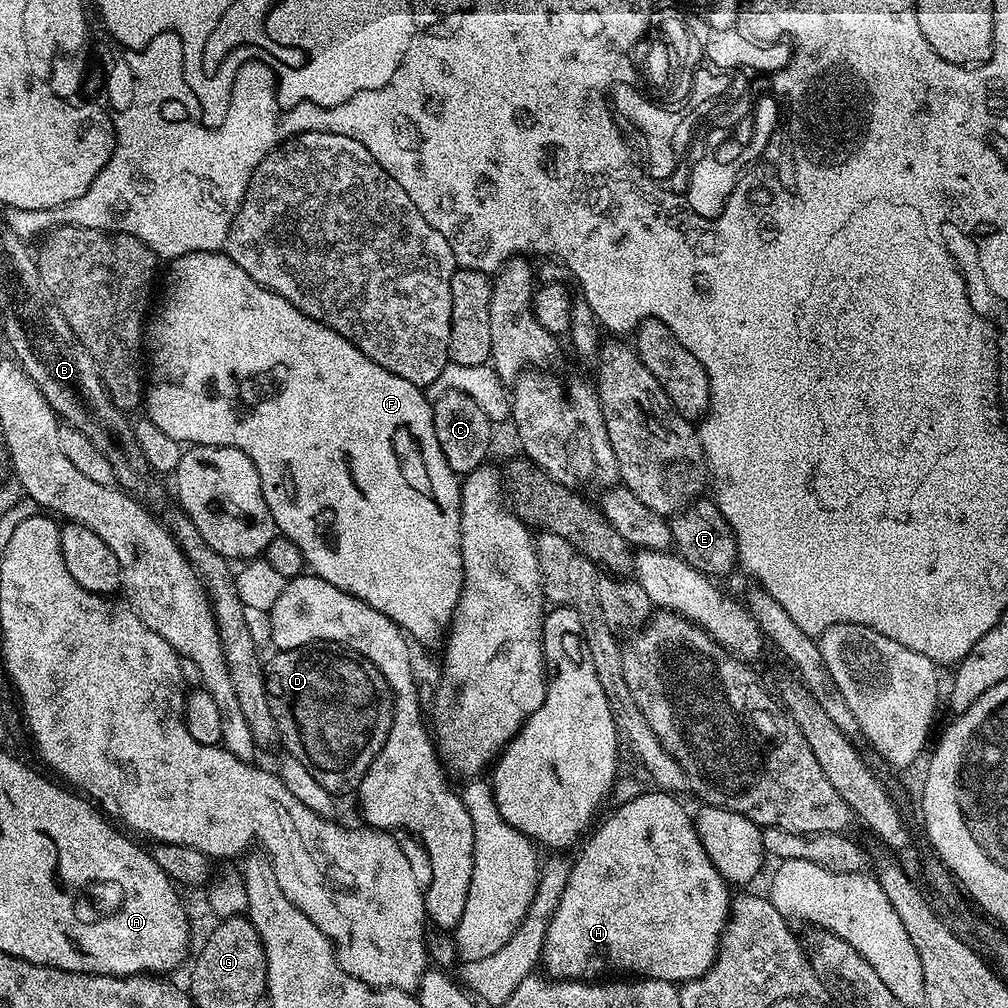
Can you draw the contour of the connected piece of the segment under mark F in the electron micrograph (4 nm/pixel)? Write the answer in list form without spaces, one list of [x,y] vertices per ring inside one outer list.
[[[223,251],[186,254],[171,261],[167,268],[168,277],[164,280],[164,293],[160,296],[160,312],[153,311],[146,324],[146,360],[150,367],[146,372],[142,408],[148,411],[145,412],[147,419],[152,420],[158,430],[180,441],[181,445],[220,444],[223,448],[237,448],[246,453],[260,475],[262,494],[266,498],[266,506],[270,506],[277,533],[290,538],[290,542],[302,550],[311,575],[374,606],[374,610],[386,614],[386,618],[394,621],[415,643],[417,640],[428,648],[436,643],[439,645],[456,615],[456,606],[464,589],[464,559],[460,553],[462,480],[454,470],[450,470],[442,454],[442,446],[438,446],[432,404],[424,397],[425,389],[414,386],[414,382],[406,382],[406,378],[398,378],[398,374],[390,374],[390,370],[382,370],[378,362],[366,358],[366,354],[342,338],[342,334],[302,314],[298,306],[254,282],[254,278],[250,278],[250,274],[246,274],[246,270],[242,270],[242,266],[238,266],[238,262],[231,260]]]

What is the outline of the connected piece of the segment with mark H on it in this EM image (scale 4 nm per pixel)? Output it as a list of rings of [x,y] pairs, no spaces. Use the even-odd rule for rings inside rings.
[[[641,791],[639,796],[627,800],[625,804],[613,807],[613,812],[608,817],[606,817],[607,815],[603,817],[604,825],[600,829],[597,827],[583,841],[582,847],[579,849],[579,851],[581,850],[580,857],[576,861],[574,859],[571,861],[562,902],[558,902],[558,910],[552,915],[552,920],[548,923],[546,930],[542,968],[549,977],[592,982],[608,974],[603,974],[603,972],[608,972],[613,968],[616,971],[613,973],[616,974],[631,974],[633,977],[645,980],[665,980],[679,986],[685,980],[693,980],[706,974],[706,970],[710,970],[710,966],[716,961],[716,955],[720,949],[720,935],[724,933],[724,927],[728,924],[728,914],[733,902],[733,897],[728,896],[730,884],[724,880],[722,874],[714,866],[714,862],[707,856],[707,852],[699,840],[699,834],[696,832],[693,817],[690,814],[688,817],[687,810],[676,801],[679,799],[666,792],[651,791]]]

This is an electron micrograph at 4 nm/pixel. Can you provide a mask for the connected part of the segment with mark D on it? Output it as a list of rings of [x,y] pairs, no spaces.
[[[307,644],[294,650],[277,651],[275,655],[276,657],[272,661],[267,661],[264,664],[264,681],[270,698],[270,710],[274,714],[274,722],[280,735],[279,743],[282,748],[284,744],[283,751],[287,755],[293,756],[298,762],[302,762],[302,766],[306,766],[306,770],[310,770],[310,774],[314,774],[314,782],[318,782],[318,786],[322,786],[328,792],[333,794],[341,794],[340,792],[355,793],[360,787],[366,770],[370,770],[370,762],[374,762],[378,750],[382,750],[382,746],[386,742],[386,734],[390,734],[393,695],[388,688],[386,678],[382,678],[380,670],[374,666],[374,662],[362,658],[357,652],[351,652],[349,648],[344,648],[340,644]]]

